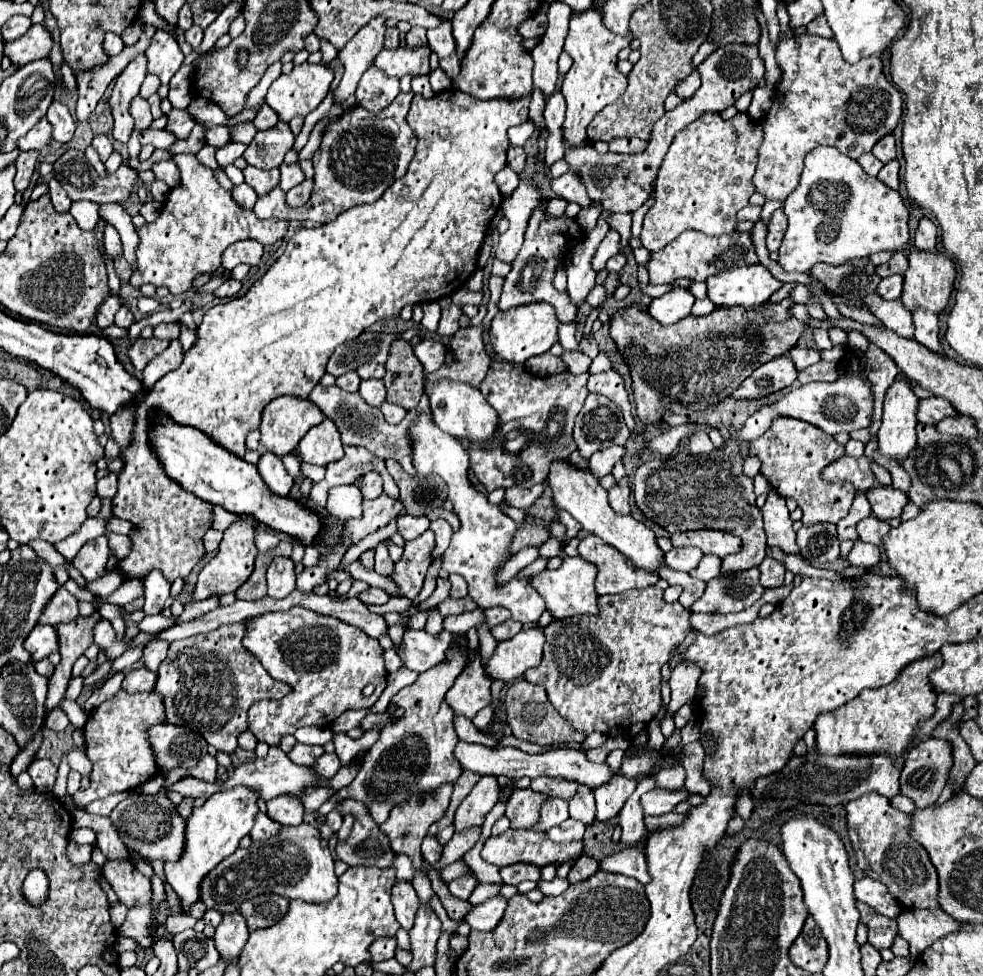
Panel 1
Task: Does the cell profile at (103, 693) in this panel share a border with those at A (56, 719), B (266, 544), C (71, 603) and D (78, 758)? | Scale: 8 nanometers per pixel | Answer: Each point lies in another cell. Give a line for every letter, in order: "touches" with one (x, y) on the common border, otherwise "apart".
A: apart
B: apart
C: apart
D: apart

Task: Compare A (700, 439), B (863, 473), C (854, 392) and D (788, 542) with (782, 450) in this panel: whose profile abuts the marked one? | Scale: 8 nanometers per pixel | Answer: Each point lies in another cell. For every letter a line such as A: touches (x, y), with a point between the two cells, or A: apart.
A: apart
B: touches (835, 482)
C: touches (798, 418)
D: touches (779, 493)

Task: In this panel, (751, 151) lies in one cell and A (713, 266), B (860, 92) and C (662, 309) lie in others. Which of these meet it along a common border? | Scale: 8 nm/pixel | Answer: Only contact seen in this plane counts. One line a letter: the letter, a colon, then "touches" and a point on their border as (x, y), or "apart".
A: touches (693, 229)
B: touches (757, 157)
C: apart

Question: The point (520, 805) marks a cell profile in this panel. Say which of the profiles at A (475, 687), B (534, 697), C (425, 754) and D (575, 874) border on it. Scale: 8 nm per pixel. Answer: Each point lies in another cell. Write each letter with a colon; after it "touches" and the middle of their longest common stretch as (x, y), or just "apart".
A: apart
B: apart
C: apart
D: apart

